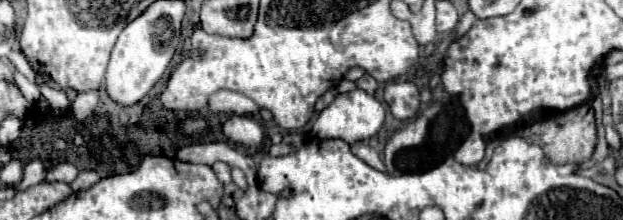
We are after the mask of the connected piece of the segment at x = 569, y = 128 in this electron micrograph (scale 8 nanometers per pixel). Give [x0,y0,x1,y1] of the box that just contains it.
[529,103,597,165]

